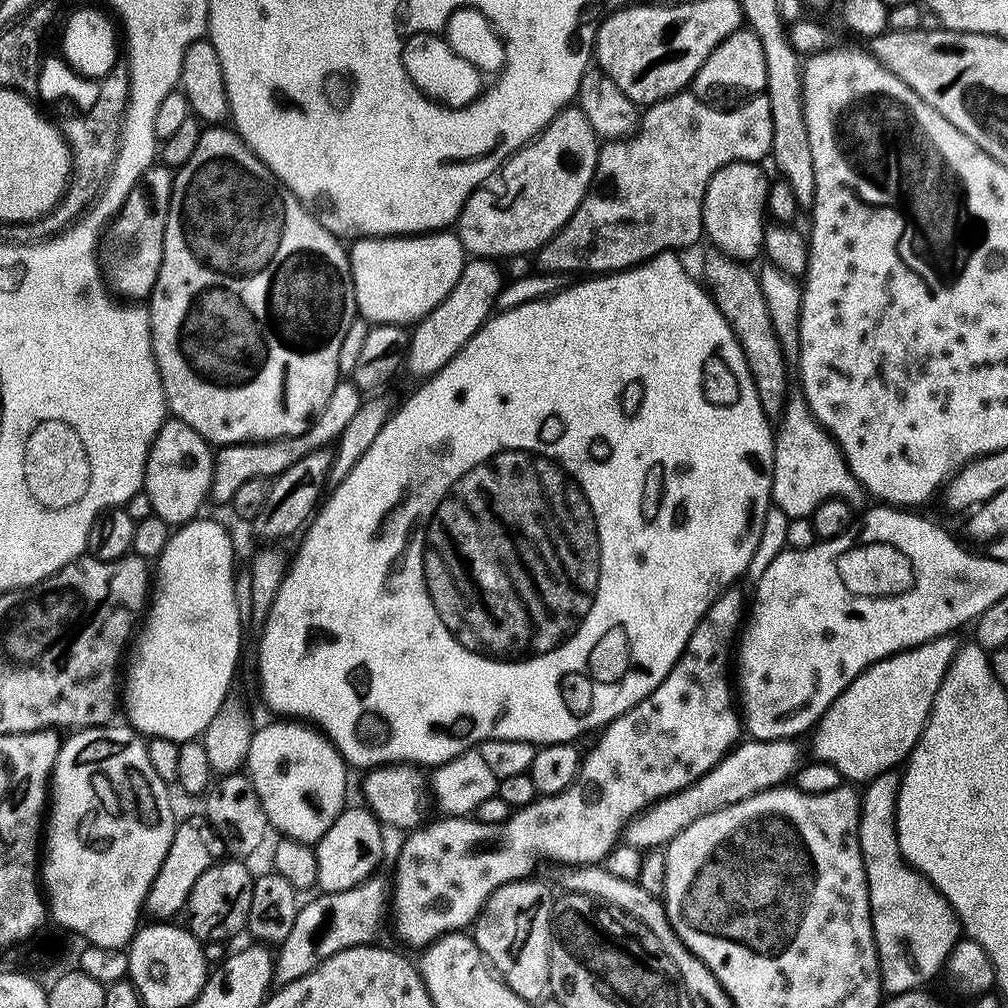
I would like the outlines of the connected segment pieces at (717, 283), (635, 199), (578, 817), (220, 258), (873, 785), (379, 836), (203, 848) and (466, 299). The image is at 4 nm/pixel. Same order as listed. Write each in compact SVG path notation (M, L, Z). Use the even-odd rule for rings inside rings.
M723 254L715 255L708 257L704 262L708 272L705 281L709 286L709 293L743 346L764 413L769 418L781 417L790 392L788 370L784 360L786 352L772 326L759 277L743 261L733 260L732 257Z
M683 90L674 96L666 97L665 100L658 101L656 104L647 105L643 109L642 119L639 121L638 131L635 134L623 140L605 143L601 147L600 157L596 163L596 181L594 186L588 189L587 194L585 194L578 206L578 210L574 210L574 214L566 222L566 226L562 226L562 230L558 230L558 234L554 234L554 238L547 240L540 247L539 252L535 253L535 267L539 271L549 274L569 274L568 272L607 274L610 272L622 272L625 268L634 268L636 265L643 264L644 261L652 259L653 256L660 255L661 252L688 248L691 244L698 243L704 236L704 195L706 194L706 186L710 186L710 178L714 178L714 174L718 170L722 170L722 166L727 164L763 161L763 156L765 159L771 153L771 150L772 115L770 114L770 102L767 95L757 94L735 106L724 107L704 104L691 91Z
M736 586L728 588L712 603L694 634L690 634L684 653L658 687L642 698L642 702L604 725L595 737L596 745L583 753L580 772L566 790L553 796L540 796L524 808L515 809L501 824L487 824L484 820L476 820L480 818L466 816L444 816L433 824L425 822L405 835L408 837L396 856L396 880L394 876L390 888L390 916L396 919L396 932L406 943L423 950L448 932L471 929L490 894L503 884L529 879L535 873L532 871L536 868L536 859L553 860L556 866L601 863L617 846L624 827L634 817L657 800L702 778L702 774L709 772L736 747L742 736L742 716L734 699L730 661L746 616L746 596L744 600L738 589Z
M208 126L201 131L198 138L198 146L194 146L194 154L180 168L175 169L172 178L172 197L168 203L168 217L164 223L164 249L162 250L162 266L158 270L156 285L152 287L150 297L150 315L152 318L152 349L156 355L156 364L160 370L160 380L164 383L164 394L168 397L168 406L171 415L177 420L186 422L196 431L203 440L207 440L209 445L223 446L231 444L250 444L255 441L271 441L282 439L284 436L298 436L300 432L305 432L310 427L311 418L315 412L320 412L328 404L328 399L336 392L336 379L342 376L340 370L340 351L342 342L350 330L350 326L358 317L356 306L356 291L352 285L352 267L348 261L348 252L343 248L341 237L336 233L326 230L316 221L315 216L304 207L304 203L294 195L290 189L285 186L274 173L271 172L260 160L253 154L248 145L236 135L235 131L228 126Z
M899 771L878 774L867 781L860 801L860 821L858 822L858 842L862 850L862 862L866 870L866 886L870 894L870 918L874 930L874 942L880 963L880 986L885 993L914 992L928 986L936 975L945 971L954 946L961 940L960 920L950 902L934 887L921 872L911 868L900 853L896 837L896 799L900 789Z
M345 807L330 826L330 830L326 830L326 834L322 834L322 838L314 845L318 858L316 883L320 892L350 890L358 886L377 871L375 868L384 856L385 829L373 812L368 811L367 807L359 807Z
M203 815L188 816L176 825L176 833L166 853L165 861L158 870L153 884L149 888L144 908L153 921L167 921L175 912L183 913L188 903L188 895L210 865L219 861L225 855L226 847L219 833L210 827L209 821Z
M488 258L469 259L458 282L454 282L454 290L450 290L450 294L442 298L442 302L438 302L438 306L434 306L434 310L430 310L430 314L423 316L411 329L406 357L407 371L412 371L419 378L427 378L442 370L493 315L496 299L506 280L500 277L499 270L492 264L495 263Z

